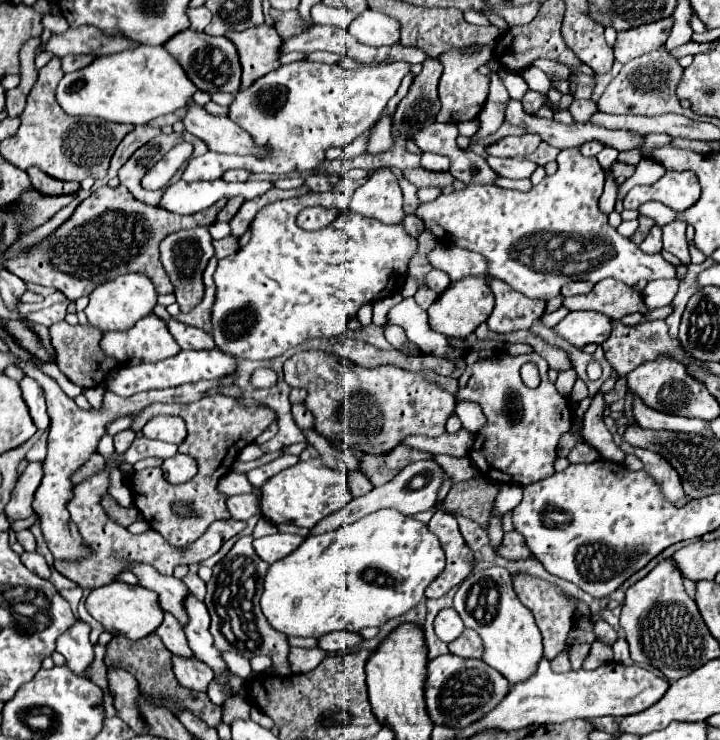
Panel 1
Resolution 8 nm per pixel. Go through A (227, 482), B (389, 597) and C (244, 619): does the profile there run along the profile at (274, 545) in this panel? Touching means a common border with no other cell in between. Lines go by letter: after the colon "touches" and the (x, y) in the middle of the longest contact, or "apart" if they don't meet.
A: apart
B: touches (288, 554)
C: touches (257, 554)

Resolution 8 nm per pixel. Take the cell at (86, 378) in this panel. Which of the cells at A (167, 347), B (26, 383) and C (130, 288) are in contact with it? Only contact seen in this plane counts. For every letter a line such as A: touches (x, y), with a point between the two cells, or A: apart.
A: touches (104, 352)
B: apart
C: touches (95, 328)

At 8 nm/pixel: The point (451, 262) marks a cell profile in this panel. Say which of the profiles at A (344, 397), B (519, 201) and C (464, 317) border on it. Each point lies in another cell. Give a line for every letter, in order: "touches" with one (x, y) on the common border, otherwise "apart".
A: apart
B: touches (471, 251)
C: touches (470, 276)

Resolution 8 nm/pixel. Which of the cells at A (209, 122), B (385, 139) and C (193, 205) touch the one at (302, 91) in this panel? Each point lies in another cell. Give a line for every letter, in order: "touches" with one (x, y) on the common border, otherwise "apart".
A: touches (251, 139)
B: touches (376, 122)
C: touches (201, 180)

